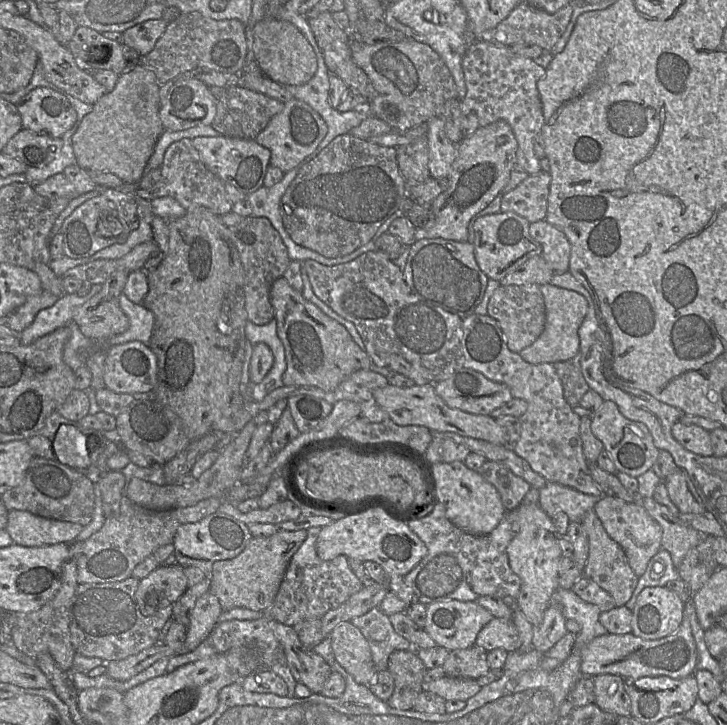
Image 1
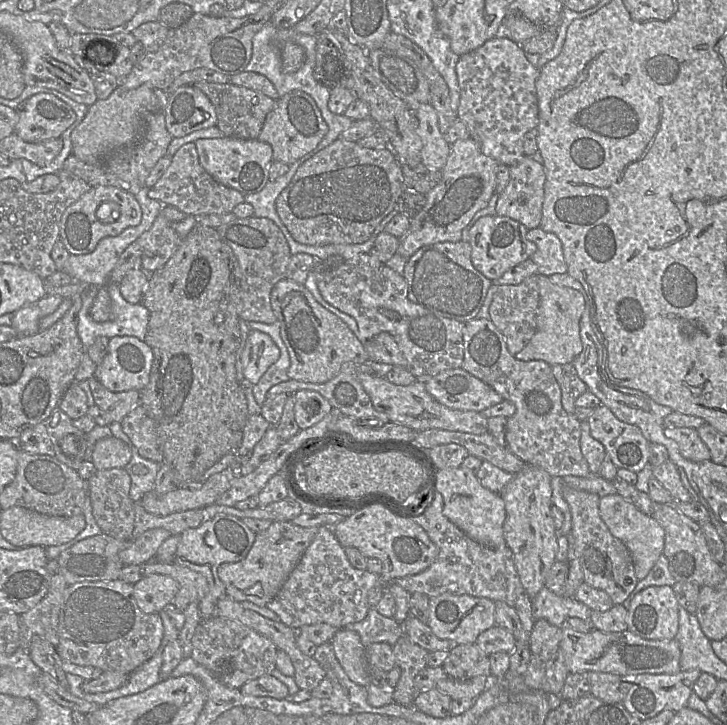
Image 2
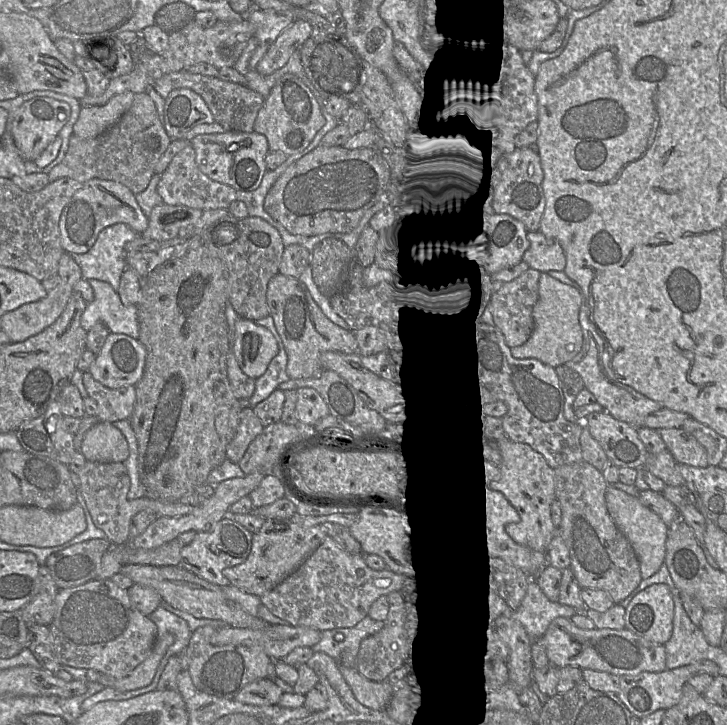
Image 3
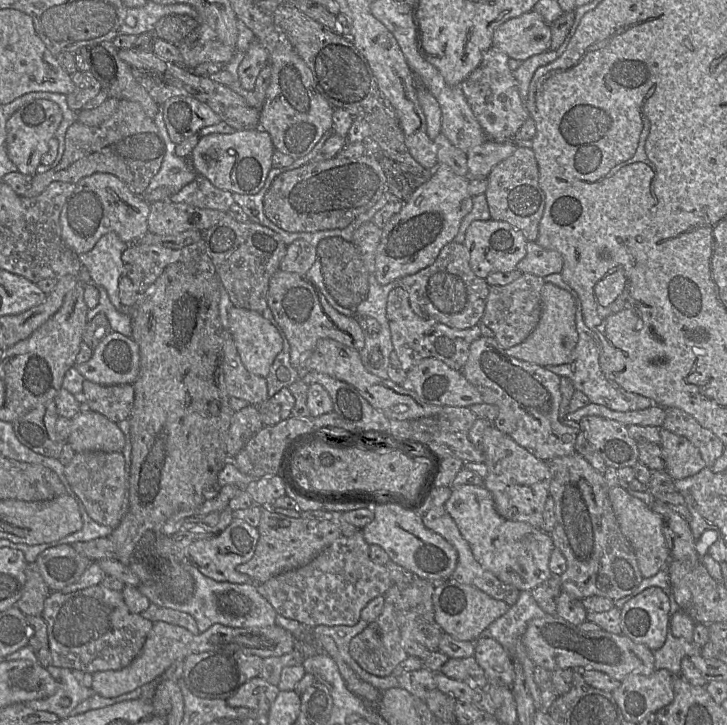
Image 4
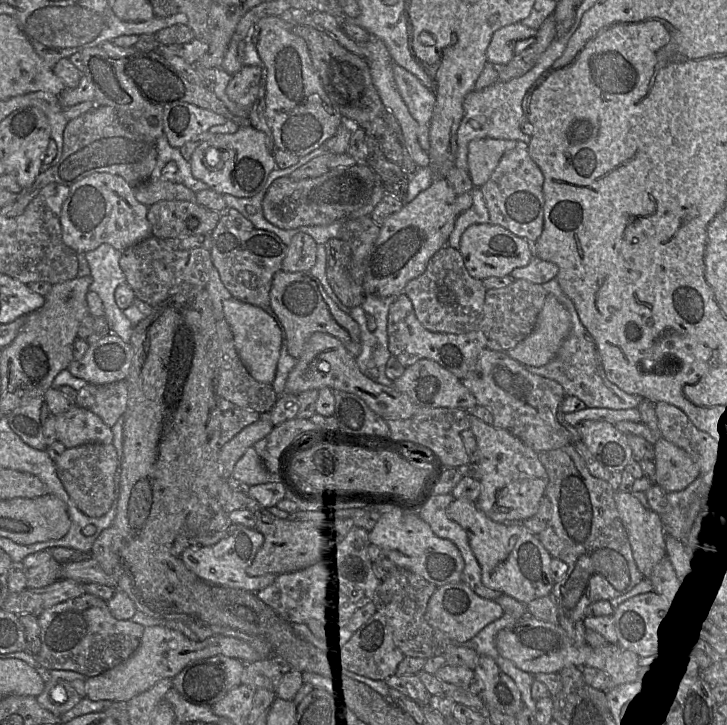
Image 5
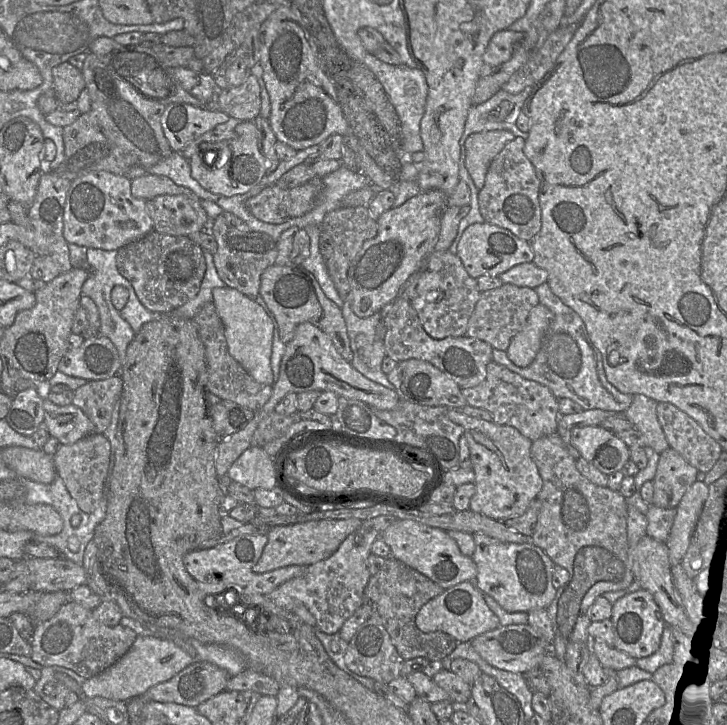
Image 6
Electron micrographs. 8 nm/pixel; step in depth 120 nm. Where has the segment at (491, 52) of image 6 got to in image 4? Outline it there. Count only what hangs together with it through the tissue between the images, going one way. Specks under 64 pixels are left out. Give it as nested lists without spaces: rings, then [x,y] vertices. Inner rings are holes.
[[[531,10],[511,18],[496,28],[492,47],[509,58],[524,62],[549,49],[551,29],[543,17]]]

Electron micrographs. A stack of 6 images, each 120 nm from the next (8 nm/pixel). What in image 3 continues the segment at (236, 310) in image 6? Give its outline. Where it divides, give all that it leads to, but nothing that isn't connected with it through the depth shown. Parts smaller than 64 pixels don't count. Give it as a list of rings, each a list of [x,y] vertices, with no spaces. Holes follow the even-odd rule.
[[[239,317],[235,323],[232,351],[242,371],[257,379],[266,372],[279,347],[271,331],[252,320]]]

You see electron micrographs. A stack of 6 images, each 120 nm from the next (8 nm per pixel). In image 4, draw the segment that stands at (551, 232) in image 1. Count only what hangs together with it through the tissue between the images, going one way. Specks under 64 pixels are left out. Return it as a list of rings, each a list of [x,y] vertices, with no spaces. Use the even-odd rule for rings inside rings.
[[[528,241],[527,253],[517,264],[517,269],[522,273],[531,273],[543,278],[552,273],[561,273],[563,257],[559,252],[546,249],[536,241]]]

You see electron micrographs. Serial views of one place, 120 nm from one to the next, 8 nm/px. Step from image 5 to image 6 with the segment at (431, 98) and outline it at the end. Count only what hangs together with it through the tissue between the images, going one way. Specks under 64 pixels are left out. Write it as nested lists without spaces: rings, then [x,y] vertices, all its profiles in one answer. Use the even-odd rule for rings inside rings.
[[[357,41],[355,51],[365,65],[377,78],[393,105],[401,125],[401,136],[399,140],[399,152],[402,156],[423,151],[423,142],[420,136],[420,122],[424,115],[428,86],[425,75],[419,68],[409,68],[403,64],[391,65],[380,61],[374,55],[368,53],[361,41]]]

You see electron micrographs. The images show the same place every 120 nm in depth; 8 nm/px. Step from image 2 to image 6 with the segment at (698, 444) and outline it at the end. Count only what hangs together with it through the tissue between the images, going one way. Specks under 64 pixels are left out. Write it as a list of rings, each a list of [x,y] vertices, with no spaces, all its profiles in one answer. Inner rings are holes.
[[[668,447],[659,454],[654,476],[652,505],[661,508],[676,508],[688,490],[697,480],[698,470],[677,451]]]

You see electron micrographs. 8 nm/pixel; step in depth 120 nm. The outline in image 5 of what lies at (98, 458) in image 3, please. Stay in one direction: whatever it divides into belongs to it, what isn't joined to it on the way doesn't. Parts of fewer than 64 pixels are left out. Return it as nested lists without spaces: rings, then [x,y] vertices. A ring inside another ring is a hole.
[[[75,405],[70,410],[54,416],[57,439],[66,448],[88,442],[111,444],[113,441],[111,427],[86,408]]]

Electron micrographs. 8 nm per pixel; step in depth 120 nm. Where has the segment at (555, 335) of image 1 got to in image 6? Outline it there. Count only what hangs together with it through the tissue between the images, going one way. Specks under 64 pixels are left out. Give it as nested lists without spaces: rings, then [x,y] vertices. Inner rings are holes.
[[[541,303],[531,310],[524,327],[511,339],[506,350],[513,363],[526,367],[533,362],[552,317],[552,312]]]

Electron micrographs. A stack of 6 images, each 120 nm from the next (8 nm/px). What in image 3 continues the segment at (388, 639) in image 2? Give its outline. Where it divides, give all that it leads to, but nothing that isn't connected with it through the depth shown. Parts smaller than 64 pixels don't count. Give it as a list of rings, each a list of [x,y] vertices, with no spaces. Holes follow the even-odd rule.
[[[366,616],[354,627],[322,631],[320,641],[311,648],[314,652],[326,653],[340,663],[344,651],[357,655],[362,640],[377,633],[383,626],[384,621],[376,621]]]

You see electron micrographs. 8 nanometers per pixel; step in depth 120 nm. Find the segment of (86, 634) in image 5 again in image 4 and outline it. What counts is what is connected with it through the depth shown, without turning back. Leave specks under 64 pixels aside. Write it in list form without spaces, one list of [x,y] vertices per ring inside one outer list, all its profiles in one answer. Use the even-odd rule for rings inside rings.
[[[97,584],[72,593],[53,591],[44,602],[41,617],[47,624],[52,666],[84,673],[120,670],[141,652],[153,622],[132,613],[121,591]]]

